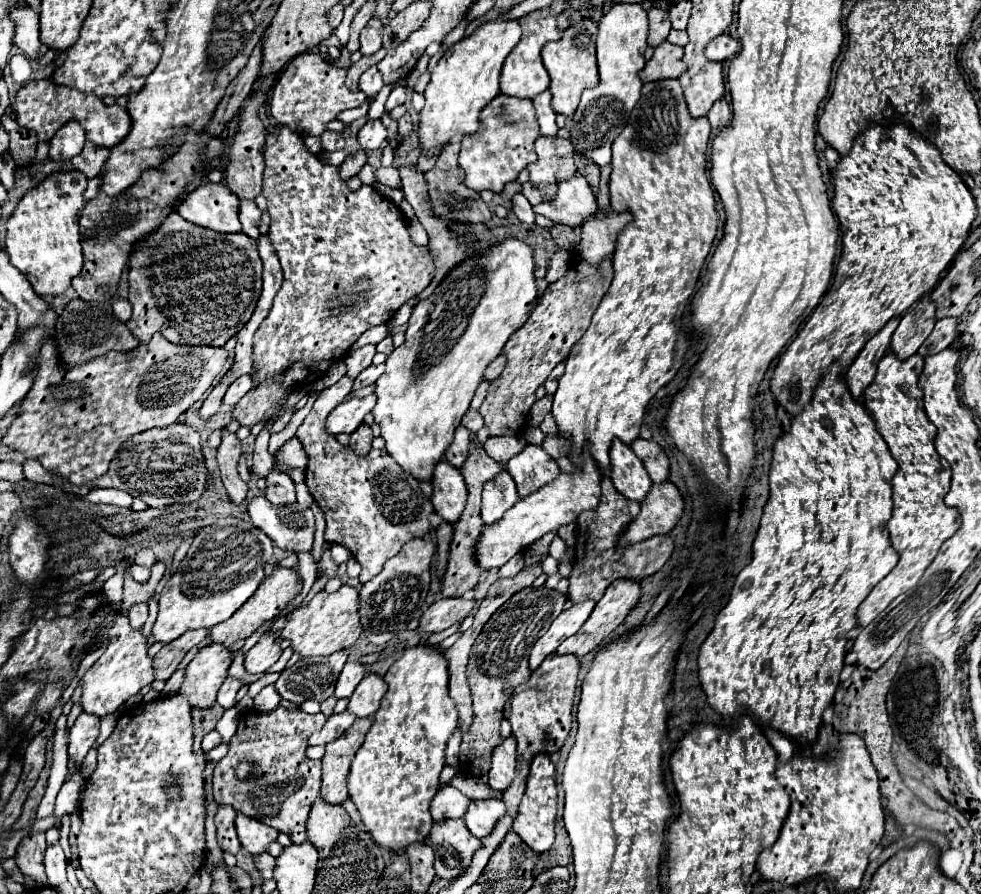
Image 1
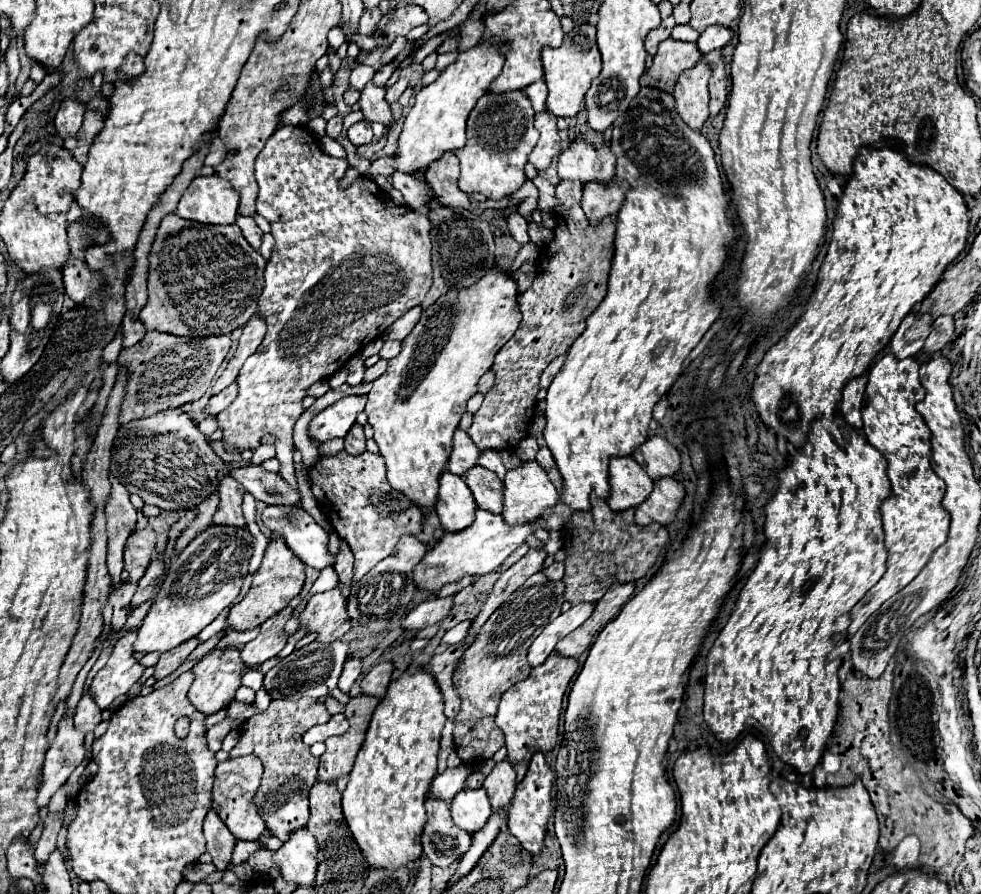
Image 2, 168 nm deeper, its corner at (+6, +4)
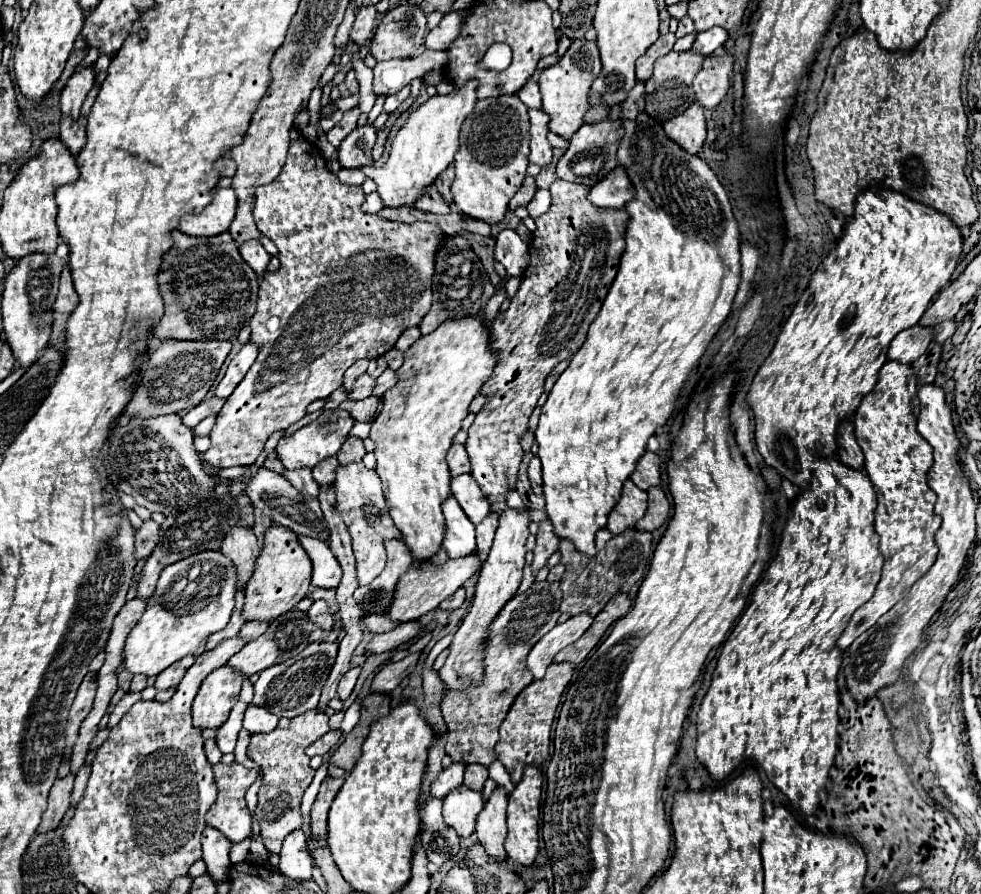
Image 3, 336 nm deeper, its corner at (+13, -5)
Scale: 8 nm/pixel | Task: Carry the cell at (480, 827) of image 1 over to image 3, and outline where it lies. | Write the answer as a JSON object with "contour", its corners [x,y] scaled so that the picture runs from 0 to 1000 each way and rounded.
{"contour":[[[469,880],[459,885],[453,894],[453,918],[459,923],[469,936],[479,936],[483,932],[483,918],[493,903],[493,894],[489,887]]]}

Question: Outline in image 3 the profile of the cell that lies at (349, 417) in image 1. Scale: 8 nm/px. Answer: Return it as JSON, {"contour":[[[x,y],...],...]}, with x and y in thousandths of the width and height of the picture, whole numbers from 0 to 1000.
{"contour":[[[330,457],[328,464],[320,473],[308,478],[300,487],[290,489],[290,491],[283,493],[283,500],[281,500],[283,513],[290,518],[292,525],[320,522],[324,516],[345,507],[345,502],[349,500],[349,496],[355,489],[359,475],[361,475],[361,469],[359,469],[359,464],[355,460],[349,460],[349,457]]]}

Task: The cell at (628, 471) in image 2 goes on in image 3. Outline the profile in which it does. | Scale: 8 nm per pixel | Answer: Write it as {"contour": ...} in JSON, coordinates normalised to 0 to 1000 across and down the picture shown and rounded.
{"contour":[[[642,536],[636,540],[634,545],[634,556],[628,563],[628,567],[622,572],[620,576],[620,594],[624,594],[626,598],[634,596],[640,589],[646,589],[646,585],[650,581],[654,581],[654,576],[659,574],[659,549],[654,549],[652,545],[648,545]]]}

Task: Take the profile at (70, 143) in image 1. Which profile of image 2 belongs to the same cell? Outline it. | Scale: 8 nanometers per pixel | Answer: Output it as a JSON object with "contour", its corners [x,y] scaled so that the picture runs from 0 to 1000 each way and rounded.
{"contour":[[[66,110],[62,114],[60,125],[56,128],[56,143],[58,143],[60,152],[66,154],[66,152],[78,150],[78,145],[83,143],[83,136],[85,136],[85,128],[87,128],[85,114],[81,114],[78,110]]]}

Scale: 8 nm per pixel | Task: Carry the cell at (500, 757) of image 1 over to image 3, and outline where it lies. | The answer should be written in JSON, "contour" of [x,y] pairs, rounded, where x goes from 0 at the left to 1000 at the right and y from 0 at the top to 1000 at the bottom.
{"contour":[[[506,880],[495,894],[493,905],[485,916],[485,936],[493,945],[495,954],[506,961],[516,961],[514,938],[516,938],[516,903],[518,887],[514,880]]]}

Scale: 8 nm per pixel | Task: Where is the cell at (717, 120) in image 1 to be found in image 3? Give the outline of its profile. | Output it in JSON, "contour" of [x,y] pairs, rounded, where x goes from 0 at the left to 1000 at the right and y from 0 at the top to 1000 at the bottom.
{"contour":[[[732,55],[718,66],[718,75],[707,88],[707,104],[716,120],[728,122],[740,109],[746,86],[746,73],[748,66],[738,55]]]}

